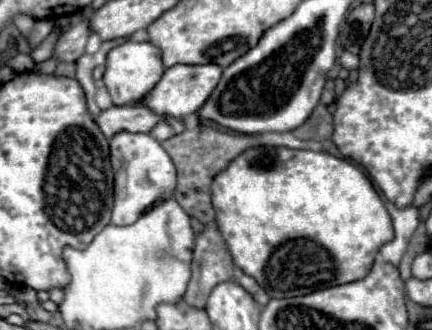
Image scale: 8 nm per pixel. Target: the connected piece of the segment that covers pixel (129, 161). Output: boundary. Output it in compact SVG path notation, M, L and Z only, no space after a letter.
M121 131L111 137L111 167L115 171L115 207L113 207L113 223L115 225L129 225L135 223L141 213L157 205L157 201L165 201L175 191L175 165L167 151L161 147L161 143L151 137L149 133L127 133Z

